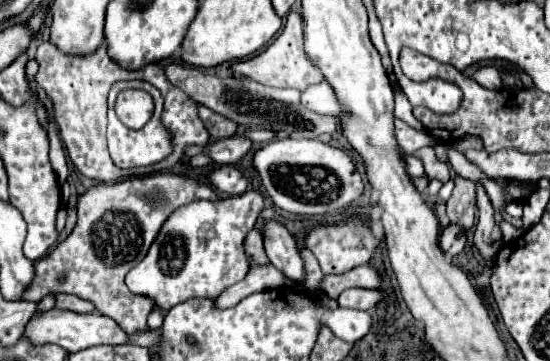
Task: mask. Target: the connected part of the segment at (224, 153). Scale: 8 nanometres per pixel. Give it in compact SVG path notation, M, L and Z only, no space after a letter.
M233 135L227 139L213 141L207 147L189 147L189 151L185 155L193 157L197 153L209 153L217 165L235 165L251 151L251 145L253 145L251 139L247 139L243 135Z

